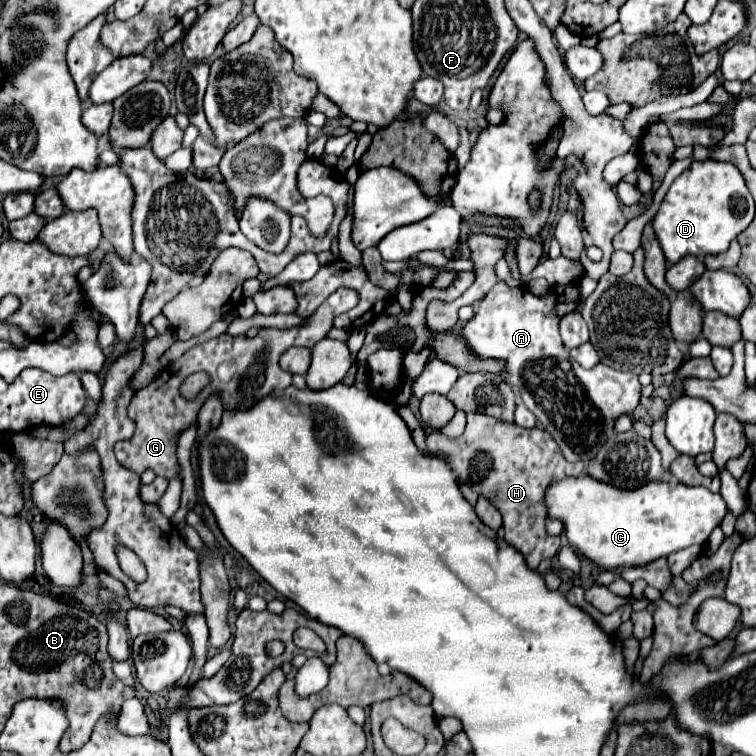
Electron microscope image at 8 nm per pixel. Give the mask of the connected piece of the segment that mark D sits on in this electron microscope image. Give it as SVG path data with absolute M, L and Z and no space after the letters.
M702 160L692 162L692 166L672 182L652 224L666 260L676 264L684 256L704 258L706 254L728 250L730 242L750 226L752 218L754 200L740 170L730 162Z

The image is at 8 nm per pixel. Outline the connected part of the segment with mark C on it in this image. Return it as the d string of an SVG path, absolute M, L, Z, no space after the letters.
M568 476L558 482L550 482L546 494L548 518L560 520L568 544L590 562L598 564L604 570L624 570L632 566L646 566L648 562L668 556L676 550L688 548L692 544L704 544L710 532L720 524L728 512L726 502L720 494L712 494L704 486L684 486L682 482L648 482L636 490L616 490L616 486L604 486L592 476Z

